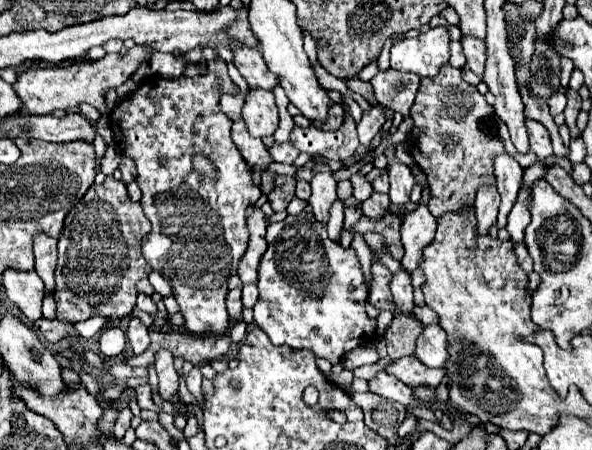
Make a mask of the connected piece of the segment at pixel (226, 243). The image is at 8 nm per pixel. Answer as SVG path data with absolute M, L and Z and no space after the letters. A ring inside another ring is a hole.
M217 57L207 61L207 75L179 79L149 77L111 113L111 129L117 145L121 147L123 155L131 157L137 165L135 181L143 191L141 205L153 227L147 239L143 239L143 257L171 285L171 293L179 303L179 313L185 319L185 329L199 335L225 335L229 331L231 319L225 307L225 297L229 291L227 283L229 277L237 273L243 251L247 251L245 209L261 197L261 191L253 185L245 159L231 139L231 119L219 109L221 93L237 91L239 87L227 73L227 63ZM195 153L205 153L217 165L217 179L207 179L193 171L191 157Z

